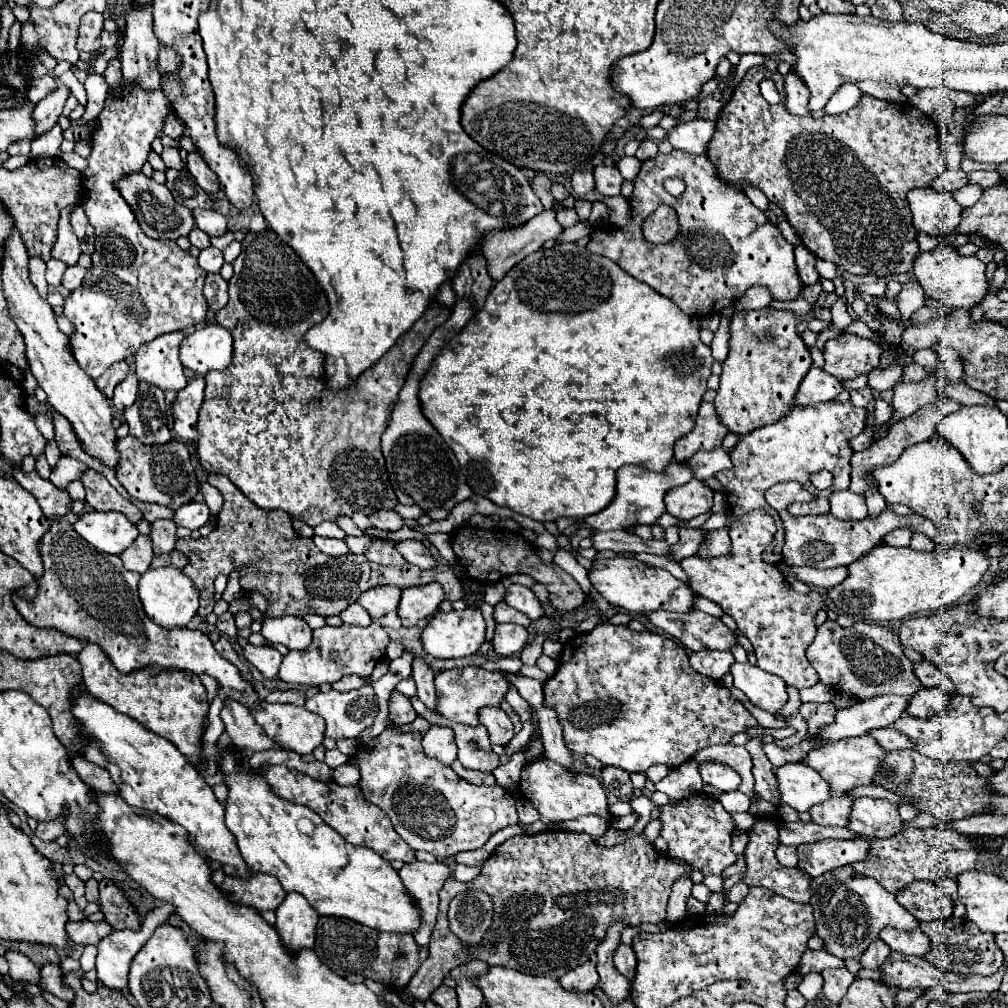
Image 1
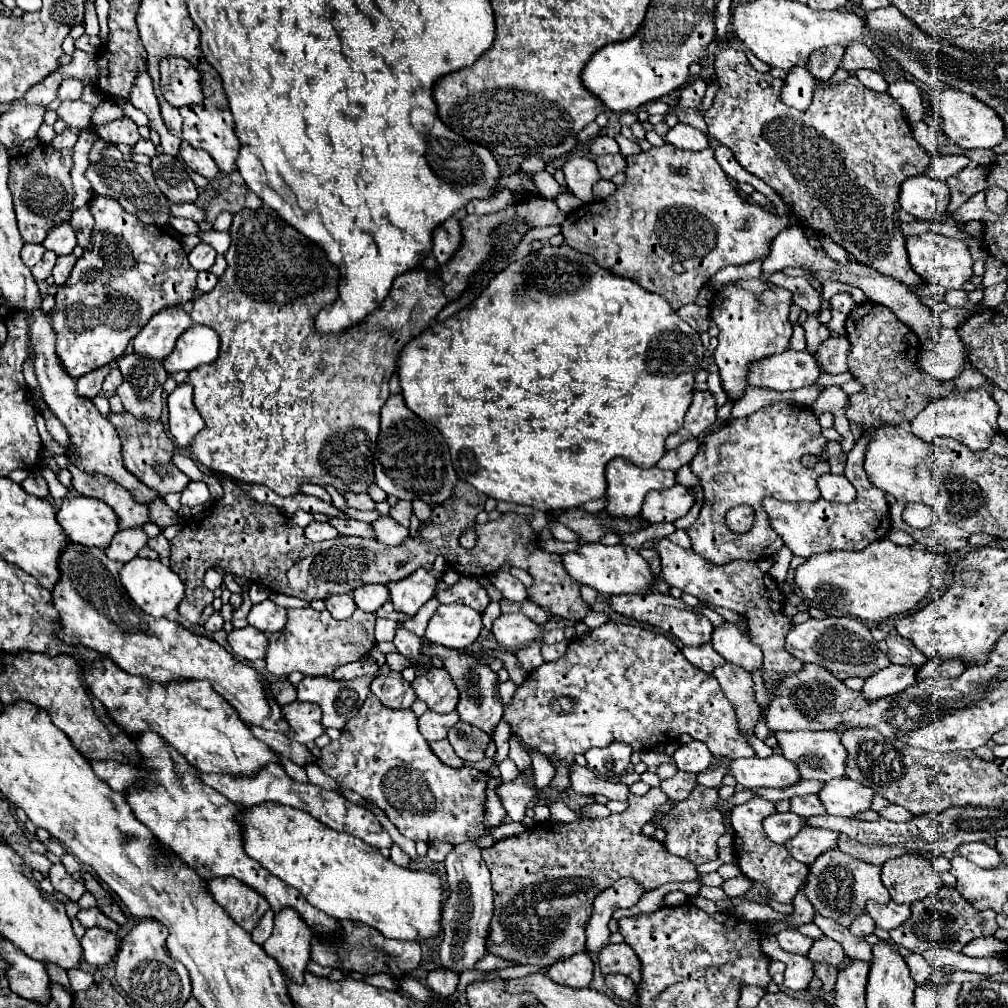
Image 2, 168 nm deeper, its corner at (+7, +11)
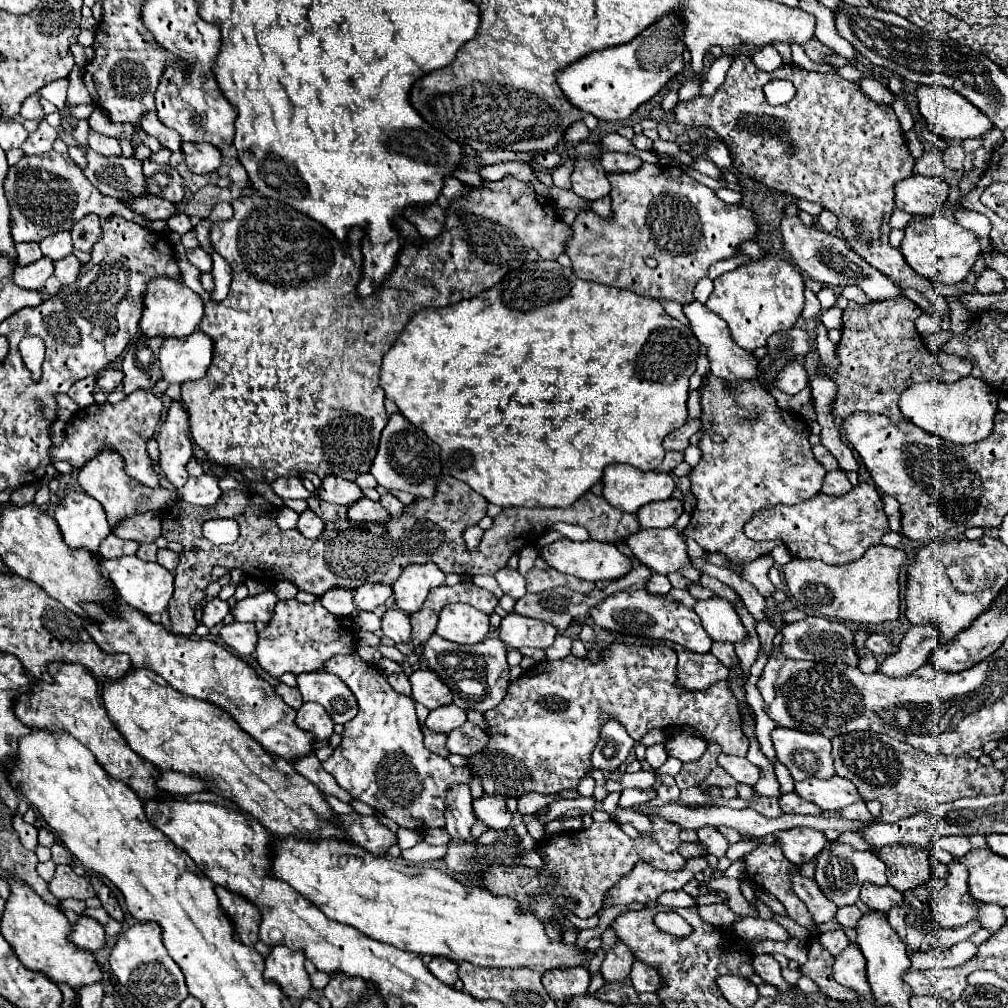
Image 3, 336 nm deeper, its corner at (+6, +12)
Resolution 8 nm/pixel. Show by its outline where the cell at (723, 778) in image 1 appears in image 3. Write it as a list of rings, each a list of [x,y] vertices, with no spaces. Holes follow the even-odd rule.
[[[671,735],[669,741],[665,743],[669,757],[677,757],[683,763],[697,761],[707,747],[707,741],[701,737],[691,737],[691,735]]]

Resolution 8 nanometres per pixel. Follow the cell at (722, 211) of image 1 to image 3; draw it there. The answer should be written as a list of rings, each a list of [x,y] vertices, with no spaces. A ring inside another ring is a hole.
[[[643,163],[643,167],[637,169],[637,171],[633,171],[633,173],[611,173],[611,175],[607,175],[607,179],[611,181],[611,197],[613,197],[613,203],[611,203],[611,213],[613,213],[613,215],[611,215],[611,219],[603,219],[603,217],[599,217],[597,213],[593,213],[591,209],[585,211],[585,213],[583,213],[583,220],[575,220],[575,223],[571,225],[573,235],[571,235],[571,239],[569,239],[569,247],[565,247],[565,249],[567,249],[565,253],[569,255],[569,259],[571,259],[571,263],[573,263],[573,271],[575,271],[575,275],[581,277],[581,279],[591,279],[591,281],[605,283],[605,285],[611,285],[611,287],[629,289],[629,291],[639,293],[641,296],[653,297],[653,299],[669,299],[669,301],[677,301],[677,303],[685,305],[685,303],[695,301],[693,289],[695,289],[695,285],[697,285],[699,279],[707,277],[707,271],[709,271],[709,267],[711,267],[713,263],[717,263],[717,261],[721,261],[721,259],[731,259],[731,257],[735,257],[737,251],[739,251],[739,247],[741,247],[741,243],[751,241],[751,239],[755,239],[755,235],[757,235],[757,219],[755,219],[757,213],[755,213],[755,211],[751,211],[751,209],[747,209],[747,207],[741,207],[741,205],[727,205],[727,203],[723,203],[709,187],[705,187],[703,183],[695,181],[693,177],[689,177],[681,167],[671,167],[671,165],[661,167],[661,165]],[[647,257],[653,257],[653,259],[657,261],[657,267],[647,267],[647,265],[645,265],[645,259],[647,259]]]

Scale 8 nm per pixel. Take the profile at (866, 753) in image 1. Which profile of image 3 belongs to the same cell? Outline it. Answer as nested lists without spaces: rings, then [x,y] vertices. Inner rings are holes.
[[[777,727],[771,733],[771,741],[777,759],[789,769],[795,781],[809,777],[829,779],[835,775],[831,741],[825,735],[801,733],[785,727]]]

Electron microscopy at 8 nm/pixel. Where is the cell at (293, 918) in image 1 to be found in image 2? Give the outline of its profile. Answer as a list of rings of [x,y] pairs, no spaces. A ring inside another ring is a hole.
[[[284,908],[284,912],[274,918],[274,932],[262,948],[280,964],[290,982],[304,984],[304,970],[310,960],[310,942],[312,932],[304,928],[304,920],[300,920],[300,916],[290,908]]]

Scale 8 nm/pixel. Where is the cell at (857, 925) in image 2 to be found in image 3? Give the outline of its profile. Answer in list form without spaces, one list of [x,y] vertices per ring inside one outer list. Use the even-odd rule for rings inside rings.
[[[847,905],[847,907],[841,907],[837,911],[837,923],[843,925],[843,927],[857,927],[861,915],[863,913],[855,905]]]

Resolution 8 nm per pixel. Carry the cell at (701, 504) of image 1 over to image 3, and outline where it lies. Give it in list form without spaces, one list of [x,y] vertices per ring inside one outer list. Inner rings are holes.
[[[667,499],[665,503],[647,503],[645,507],[641,507],[641,511],[637,511],[639,523],[643,529],[665,529],[665,527],[673,527],[673,523],[679,519],[679,515],[683,513],[683,501],[681,499]]]

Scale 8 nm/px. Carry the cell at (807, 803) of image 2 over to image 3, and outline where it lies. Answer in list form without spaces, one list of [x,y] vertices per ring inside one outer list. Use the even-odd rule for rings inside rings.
[[[795,791],[781,795],[779,805],[785,813],[801,813],[801,815],[819,815],[821,809],[815,803],[809,803],[807,799],[801,799]]]

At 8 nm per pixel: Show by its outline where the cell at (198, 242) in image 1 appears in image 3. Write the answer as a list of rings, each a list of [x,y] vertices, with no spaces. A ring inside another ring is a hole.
[[[177,213],[177,215],[169,217],[167,227],[169,227],[171,231],[179,233],[179,235],[185,235],[185,233],[191,231],[191,221],[189,221],[189,217],[187,217],[185,213]]]

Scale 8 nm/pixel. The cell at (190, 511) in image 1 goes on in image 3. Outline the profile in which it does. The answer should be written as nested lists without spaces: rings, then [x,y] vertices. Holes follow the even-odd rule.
[[[207,473],[201,477],[189,477],[185,487],[181,487],[177,491],[177,495],[179,495],[179,499],[183,499],[187,503],[211,507],[221,497],[221,489],[217,483],[219,483],[219,479],[215,475],[207,475]]]

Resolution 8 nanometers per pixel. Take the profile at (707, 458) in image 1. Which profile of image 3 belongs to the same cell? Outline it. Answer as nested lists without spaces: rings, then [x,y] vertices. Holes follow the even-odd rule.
[[[667,451],[667,453],[665,453],[663,463],[661,463],[655,471],[665,471],[665,473],[671,473],[671,471],[673,471],[673,467],[677,467],[681,461],[683,461],[683,453],[681,453],[681,451]]]

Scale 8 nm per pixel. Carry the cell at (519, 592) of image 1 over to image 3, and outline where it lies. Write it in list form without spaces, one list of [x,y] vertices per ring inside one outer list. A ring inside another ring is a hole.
[[[503,567],[495,573],[495,579],[497,579],[499,587],[503,589],[503,593],[513,597],[513,599],[521,599],[527,593],[525,591],[525,579],[519,575],[519,571]]]

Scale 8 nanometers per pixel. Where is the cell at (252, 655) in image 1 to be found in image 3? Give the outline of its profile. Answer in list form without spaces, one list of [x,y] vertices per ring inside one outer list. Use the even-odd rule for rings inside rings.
[[[231,623],[219,633],[225,645],[229,645],[239,655],[251,655],[257,645],[257,629],[253,623]]]

